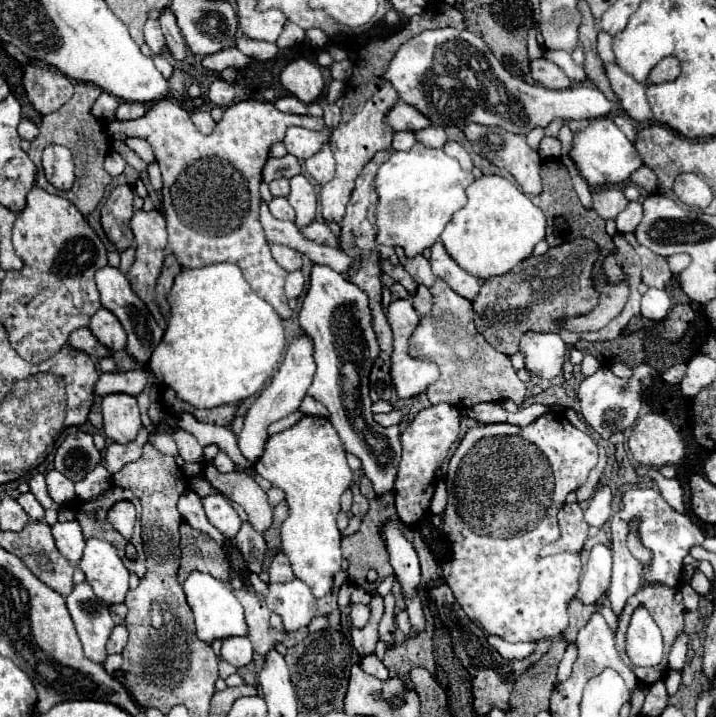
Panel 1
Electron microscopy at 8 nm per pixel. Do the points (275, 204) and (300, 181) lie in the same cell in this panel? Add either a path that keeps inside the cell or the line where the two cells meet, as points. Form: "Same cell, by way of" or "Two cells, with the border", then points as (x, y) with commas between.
Two cells, with the border (287, 197), (289, 204), (291, 204), (291, 206), (295, 209), (296, 212), (296, 220), (294, 221)

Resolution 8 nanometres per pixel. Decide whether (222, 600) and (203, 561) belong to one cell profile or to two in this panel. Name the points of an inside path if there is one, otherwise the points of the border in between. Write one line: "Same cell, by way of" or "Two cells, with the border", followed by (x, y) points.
Two cells, with the border (182, 583), (189, 577), (191, 572), (196, 571), (209, 573), (213, 578), (217, 578), (217, 580), (230, 583)

